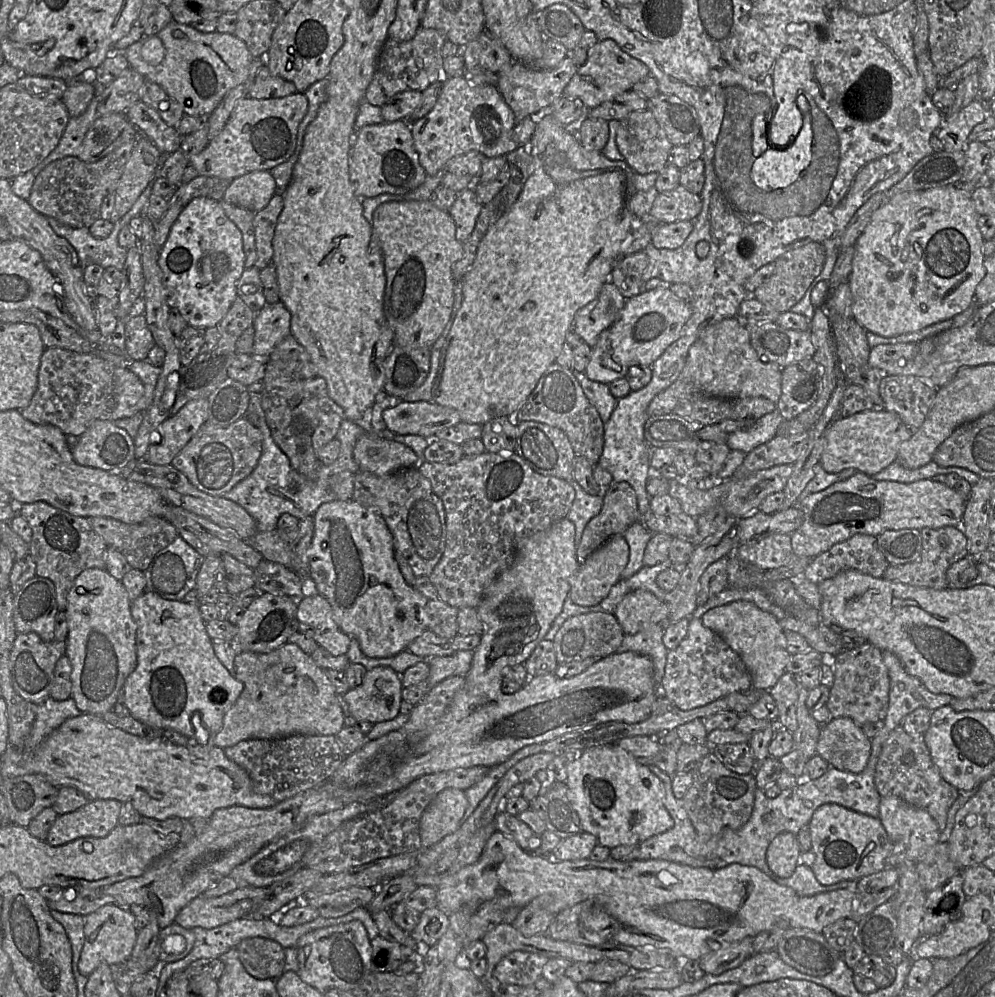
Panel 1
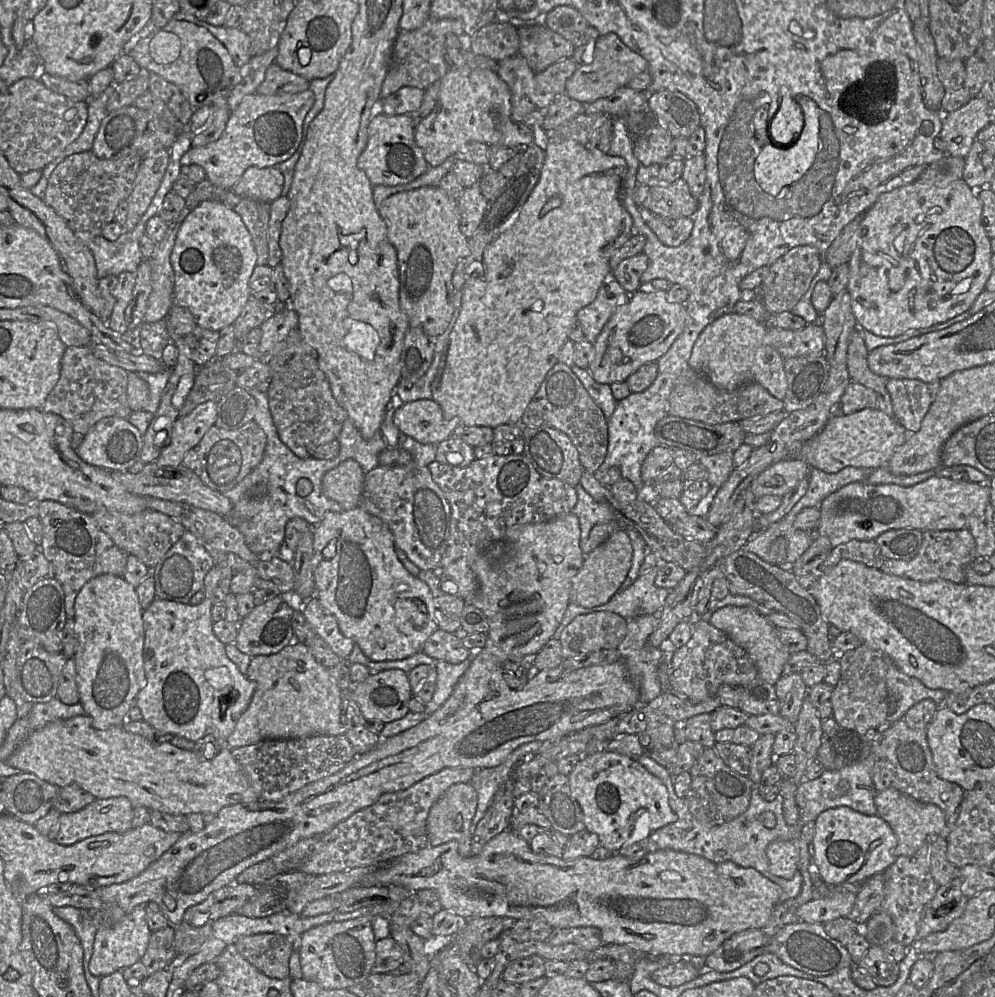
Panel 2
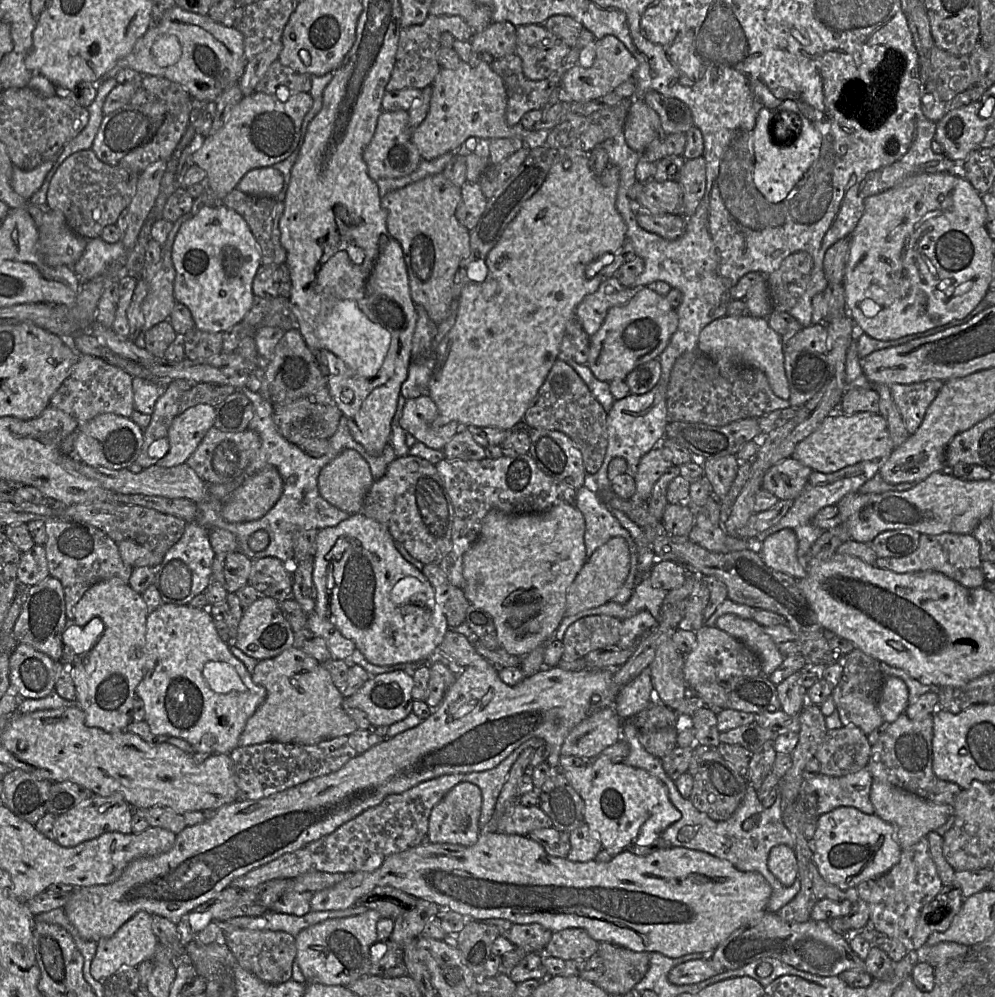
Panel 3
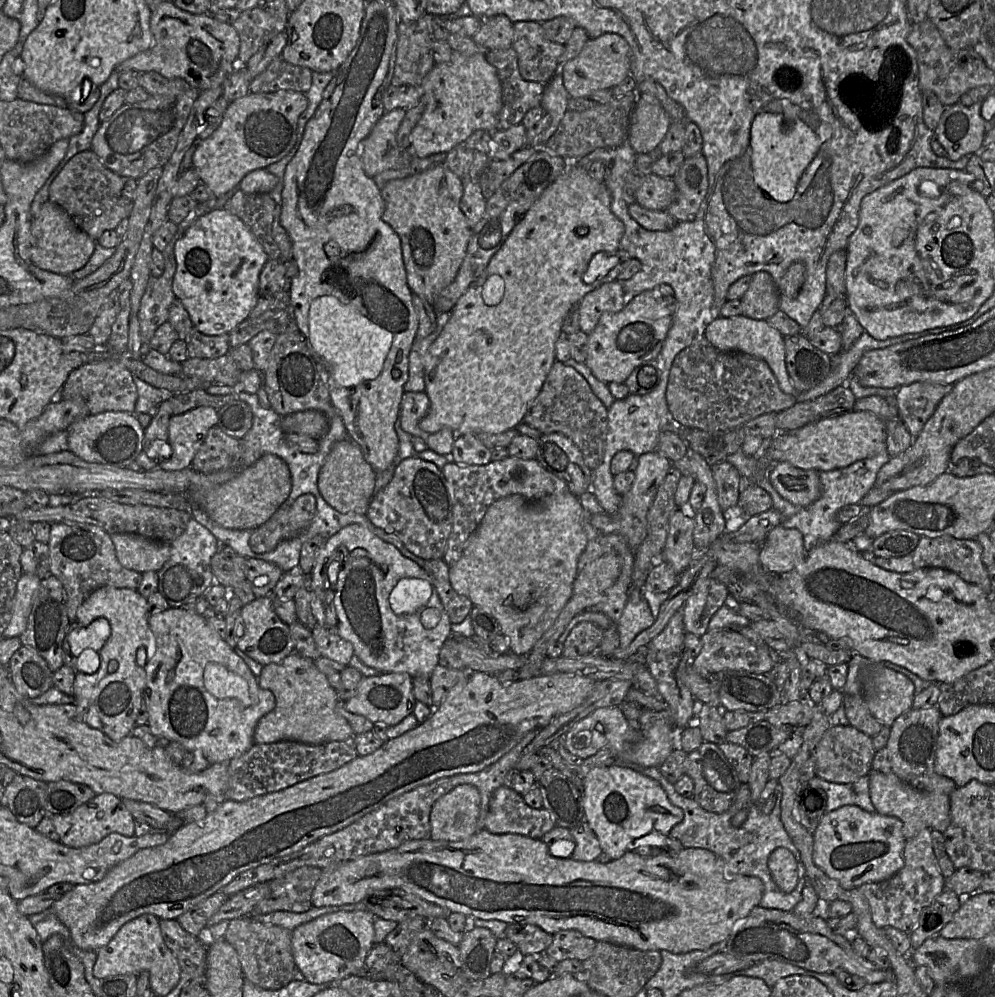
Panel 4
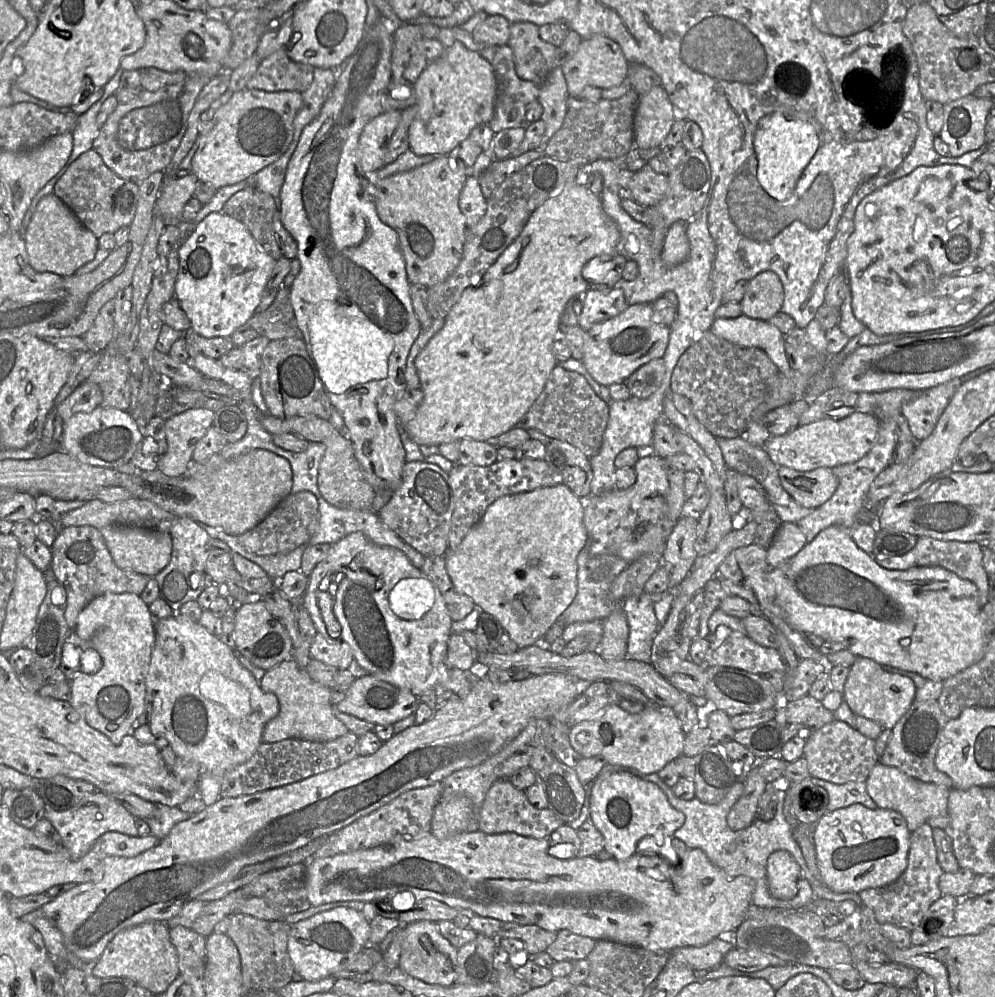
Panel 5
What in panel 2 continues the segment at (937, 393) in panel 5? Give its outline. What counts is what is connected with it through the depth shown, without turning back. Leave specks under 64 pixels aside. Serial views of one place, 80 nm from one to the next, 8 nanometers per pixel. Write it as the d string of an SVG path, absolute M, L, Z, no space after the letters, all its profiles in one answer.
M887 379L886 388L891 397L894 417L909 433L919 430L939 387L940 381L925 383L917 379Z

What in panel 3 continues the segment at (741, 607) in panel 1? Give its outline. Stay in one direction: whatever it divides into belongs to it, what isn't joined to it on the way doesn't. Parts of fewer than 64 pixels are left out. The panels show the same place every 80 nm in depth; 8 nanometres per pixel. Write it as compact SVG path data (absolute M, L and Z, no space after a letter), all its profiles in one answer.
M724 614L720 616L715 627L727 632L731 636L743 642L759 658L763 675L769 677L783 662L785 656L779 651L772 638L763 630L763 626L753 619L743 619L735 614Z

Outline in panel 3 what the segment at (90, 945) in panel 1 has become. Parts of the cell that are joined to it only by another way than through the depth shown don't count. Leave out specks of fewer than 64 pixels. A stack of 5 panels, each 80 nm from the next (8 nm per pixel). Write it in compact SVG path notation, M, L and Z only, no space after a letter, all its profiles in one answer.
M139 911L111 937L97 941L96 954L90 967L92 977L97 981L104 981L121 969L137 967L142 961L153 958L159 941L152 931L151 924L152 915Z

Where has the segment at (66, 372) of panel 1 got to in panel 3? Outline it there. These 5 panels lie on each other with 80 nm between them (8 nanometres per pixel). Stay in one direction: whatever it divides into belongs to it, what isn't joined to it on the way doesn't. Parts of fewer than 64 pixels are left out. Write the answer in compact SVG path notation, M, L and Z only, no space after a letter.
M80 355L52 396L49 405L74 417L79 426L103 413L114 413L129 418L134 411L132 378L123 369L108 364L101 358Z

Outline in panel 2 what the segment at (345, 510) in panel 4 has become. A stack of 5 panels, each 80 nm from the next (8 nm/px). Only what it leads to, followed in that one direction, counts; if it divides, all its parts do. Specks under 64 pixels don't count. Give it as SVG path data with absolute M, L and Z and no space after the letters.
M347 459L328 471L322 478L323 493L344 510L360 505L365 473L360 464Z

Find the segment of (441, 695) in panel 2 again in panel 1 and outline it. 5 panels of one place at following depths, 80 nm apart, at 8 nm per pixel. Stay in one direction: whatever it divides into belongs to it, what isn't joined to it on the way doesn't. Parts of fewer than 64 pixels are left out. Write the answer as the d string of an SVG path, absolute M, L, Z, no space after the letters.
M455 651L450 656L437 656L425 659L429 664L426 679L427 693L441 681L452 676L466 676L469 672L474 651Z

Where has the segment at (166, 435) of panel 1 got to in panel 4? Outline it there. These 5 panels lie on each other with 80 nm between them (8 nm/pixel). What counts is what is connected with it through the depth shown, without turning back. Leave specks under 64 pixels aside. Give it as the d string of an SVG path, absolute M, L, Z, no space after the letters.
M201 406L170 418L168 426L169 456L159 467L166 471L190 468L208 430L217 424L217 410Z

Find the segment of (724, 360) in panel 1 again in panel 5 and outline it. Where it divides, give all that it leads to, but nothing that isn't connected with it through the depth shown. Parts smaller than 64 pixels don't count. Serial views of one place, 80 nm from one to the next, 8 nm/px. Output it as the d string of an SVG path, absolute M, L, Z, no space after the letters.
M745 315L737 318L717 318L710 331L719 338L742 347L762 349L779 372L789 372L784 334L768 321L752 319Z

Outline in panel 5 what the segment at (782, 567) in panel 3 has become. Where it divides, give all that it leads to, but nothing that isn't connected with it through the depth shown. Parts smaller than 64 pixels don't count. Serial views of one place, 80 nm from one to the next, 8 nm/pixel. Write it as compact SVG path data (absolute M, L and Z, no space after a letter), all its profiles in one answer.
M782 523L771 545L766 549L768 567L778 567L796 555L806 544L806 536L796 523Z

